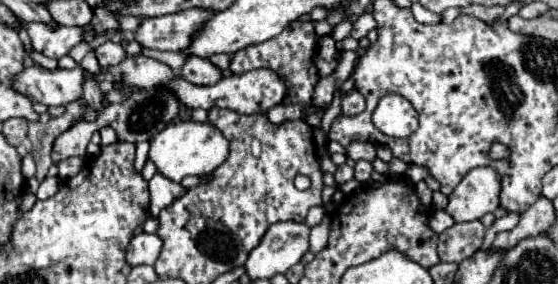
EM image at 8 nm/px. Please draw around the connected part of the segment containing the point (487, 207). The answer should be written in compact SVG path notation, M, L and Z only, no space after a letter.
M475 167L449 195L445 211L453 221L475 221L499 207L499 175L493 167Z

